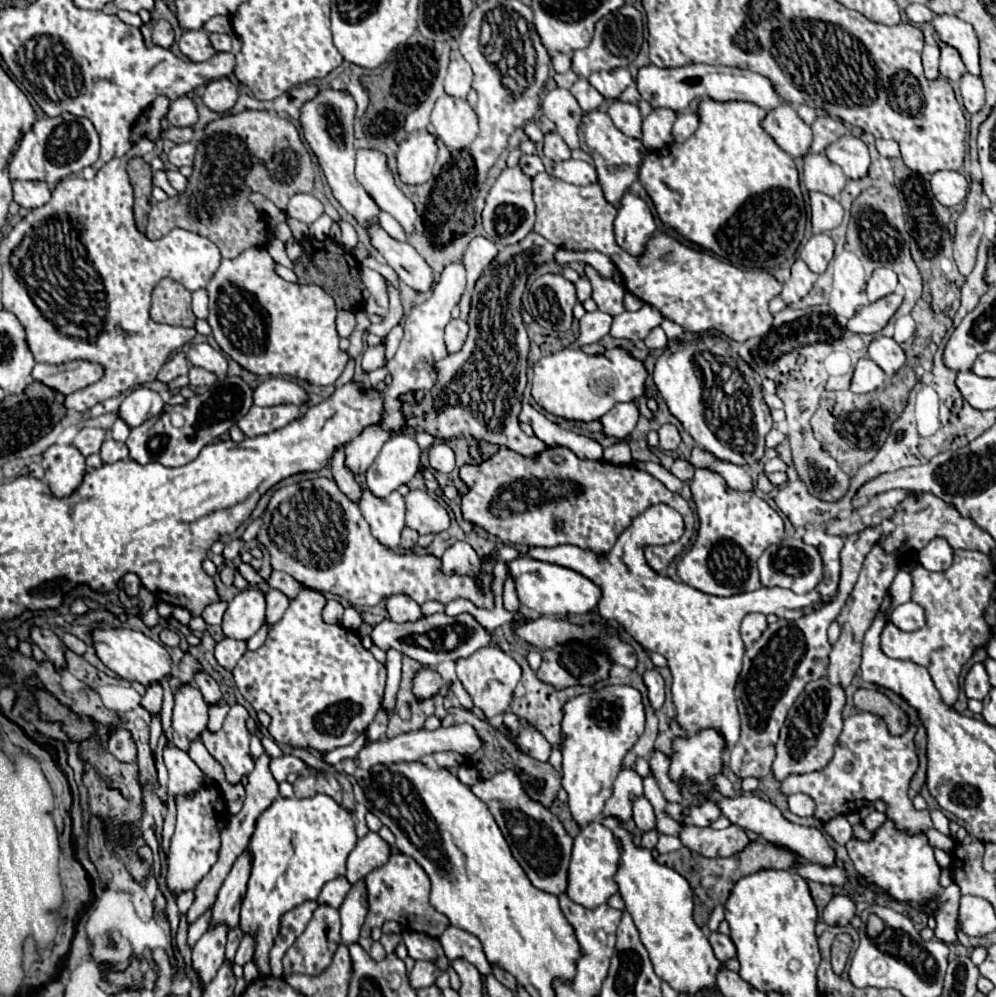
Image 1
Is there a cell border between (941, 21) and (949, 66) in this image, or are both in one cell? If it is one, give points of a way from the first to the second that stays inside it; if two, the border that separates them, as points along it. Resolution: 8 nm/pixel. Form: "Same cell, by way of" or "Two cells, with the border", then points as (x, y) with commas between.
Two cells, with the border (936, 39), (942, 40), (950, 45), (950, 47), (958, 50), (967, 72)

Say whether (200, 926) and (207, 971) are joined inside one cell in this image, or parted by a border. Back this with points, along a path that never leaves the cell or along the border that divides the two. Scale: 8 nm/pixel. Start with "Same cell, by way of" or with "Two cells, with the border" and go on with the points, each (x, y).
Two cells, with the border (193, 947), (211, 926)

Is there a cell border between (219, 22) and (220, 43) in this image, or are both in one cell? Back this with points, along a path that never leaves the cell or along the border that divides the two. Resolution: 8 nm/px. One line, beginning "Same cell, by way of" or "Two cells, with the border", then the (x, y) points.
Two cells, with the border (209, 34), (218, 32), (221, 34), (228, 34), (229, 36), (232, 36)

